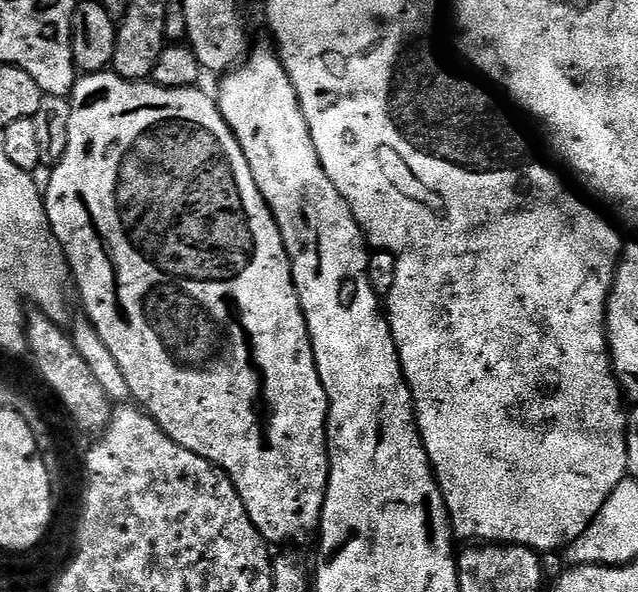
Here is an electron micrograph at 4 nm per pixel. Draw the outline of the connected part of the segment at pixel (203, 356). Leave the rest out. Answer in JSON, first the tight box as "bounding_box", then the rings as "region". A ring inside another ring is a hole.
{"bounding_box":[43,72,329,543],"region":[[[102,72],[100,74],[82,73],[74,82],[72,91],[68,97],[70,106],[73,107],[71,120],[67,128],[67,148],[63,156],[58,160],[56,166],[52,167],[49,183],[44,183],[43,197],[45,200],[45,215],[49,217],[49,228],[53,231],[54,239],[58,246],[63,248],[65,261],[68,269],[71,271],[71,278],[77,281],[77,290],[81,293],[81,302],[85,305],[83,310],[84,317],[88,318],[89,323],[97,329],[99,340],[107,346],[107,352],[115,356],[123,376],[127,379],[127,388],[132,401],[140,409],[146,411],[149,417],[153,418],[161,425],[161,431],[175,444],[203,456],[208,462],[214,462],[235,484],[243,504],[247,508],[247,516],[251,524],[270,543],[285,542],[288,538],[293,538],[296,534],[309,534],[318,529],[321,524],[321,509],[325,503],[325,489],[329,483],[329,447],[325,445],[325,421],[329,415],[329,401],[327,392],[319,380],[319,372],[315,364],[313,355],[313,345],[309,339],[309,325],[305,322],[305,317],[299,304],[297,289],[293,283],[293,269],[289,263],[287,250],[283,244],[283,238],[277,227],[277,221],[273,218],[273,213],[269,211],[269,205],[263,200],[259,188],[255,184],[255,176],[251,176],[251,168],[247,164],[247,156],[243,156],[241,146],[237,142],[237,137],[231,132],[229,125],[223,120],[221,110],[217,107],[216,101],[209,98],[197,86],[188,86],[187,88],[163,88],[152,80],[143,82],[132,82],[126,78],[121,78],[118,74],[112,72]]]}

